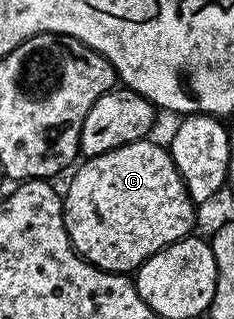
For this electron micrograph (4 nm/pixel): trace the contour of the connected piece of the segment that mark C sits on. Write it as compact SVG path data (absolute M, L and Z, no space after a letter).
M144 140L142 142L134 142L133 144L125 144L116 150L105 152L101 156L93 156L78 163L79 171L71 178L71 183L67 186L67 194L62 195L63 200L63 219L65 220L65 228L69 240L73 244L73 248L77 251L86 262L92 262L98 270L108 270L114 274L130 275L139 269L139 266L145 260L149 260L149 256L153 256L157 252L161 252L169 244L179 242L183 238L188 237L192 233L191 230L195 226L195 210L196 203L192 202L189 192L185 188L185 184L181 180L181 176L177 172L177 168L171 159L171 151L166 145L158 146L152 140Z

